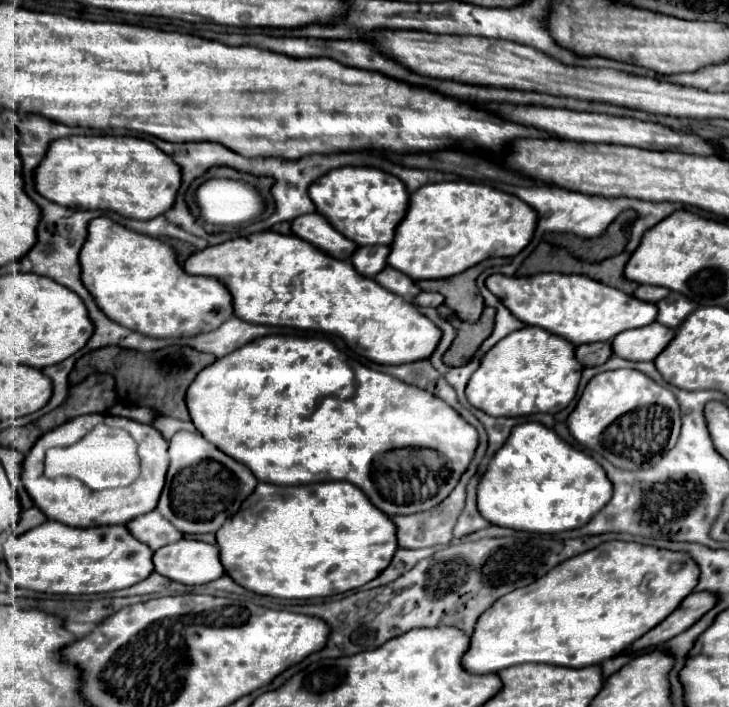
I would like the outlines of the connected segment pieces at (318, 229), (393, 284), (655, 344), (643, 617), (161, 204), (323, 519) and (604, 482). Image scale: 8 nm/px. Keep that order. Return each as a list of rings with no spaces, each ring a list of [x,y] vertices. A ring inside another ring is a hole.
[[[310,213],[302,215],[292,221],[292,231],[294,235],[306,239],[308,243],[314,243],[328,255],[334,255],[336,259],[350,259],[352,253],[358,249],[354,241],[346,239],[342,233],[338,233],[326,217],[320,213]]]
[[[386,267],[384,271],[380,271],[376,277],[374,277],[382,287],[386,287],[388,291],[396,293],[396,295],[406,295],[406,299],[414,299],[418,293],[420,293],[420,287],[408,277],[408,275],[402,275],[400,271],[394,271],[394,267]]]
[[[658,321],[640,327],[622,331],[612,339],[614,355],[630,361],[654,361],[664,347],[674,339],[676,331],[670,327],[662,327]]]
[[[608,541],[574,559],[568,559],[548,571],[542,579],[528,587],[516,589],[498,599],[484,615],[480,615],[470,637],[470,649],[462,657],[462,665],[470,673],[498,673],[500,669],[520,663],[550,663],[562,667],[600,665],[624,653],[636,639],[662,623],[686,595],[698,585],[698,563],[684,551],[658,549],[642,543]],[[658,577],[658,587],[652,585]]]
[[[72,135],[50,143],[34,179],[36,191],[58,205],[108,209],[132,219],[154,219],[174,205],[182,173],[172,157],[148,139]]]
[[[334,481],[302,487],[258,483],[240,511],[218,529],[216,539],[226,575],[254,593],[280,599],[314,599],[358,589],[376,579],[390,565],[398,549],[392,519],[382,515],[382,511],[378,511],[378,507],[374,507],[352,483]]]
[[[522,423],[514,427],[506,445],[494,455],[478,485],[478,511],[492,525],[532,533],[560,533],[584,527],[612,499],[612,483],[606,471],[586,453],[574,449],[542,423]]]

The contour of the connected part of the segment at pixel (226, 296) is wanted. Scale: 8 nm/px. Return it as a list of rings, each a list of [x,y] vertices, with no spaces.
[[[108,217],[90,221],[80,263],[82,281],[98,307],[112,321],[142,335],[192,337],[218,329],[234,313],[232,295],[220,279],[188,275],[168,243],[126,229]]]

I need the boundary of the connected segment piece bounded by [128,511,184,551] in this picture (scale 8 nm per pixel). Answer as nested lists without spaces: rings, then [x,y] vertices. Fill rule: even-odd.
[[[150,511],[146,515],[140,515],[140,517],[132,519],[128,527],[130,527],[130,533],[138,541],[146,543],[152,551],[184,537],[168,519],[158,515],[158,511]]]

